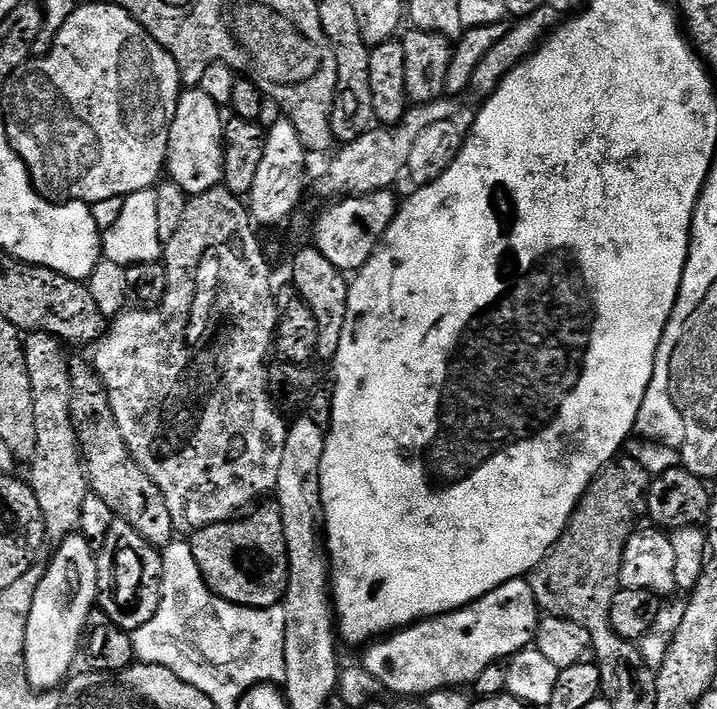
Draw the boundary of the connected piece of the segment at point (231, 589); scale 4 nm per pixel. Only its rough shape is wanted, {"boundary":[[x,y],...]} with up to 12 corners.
{"boundary":[[280,510],[197,528],[208,589],[237,608],[286,596]]}

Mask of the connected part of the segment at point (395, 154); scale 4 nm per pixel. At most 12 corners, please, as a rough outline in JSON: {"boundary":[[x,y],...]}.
{"boundary":[[442,96],[345,143],[314,186],[371,195],[403,173],[418,135],[453,119]]}

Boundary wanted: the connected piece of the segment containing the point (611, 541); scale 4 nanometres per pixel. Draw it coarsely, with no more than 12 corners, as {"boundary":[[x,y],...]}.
{"boundary":[[606,465],[526,580],[541,613],[604,632],[607,556],[650,475]]}

